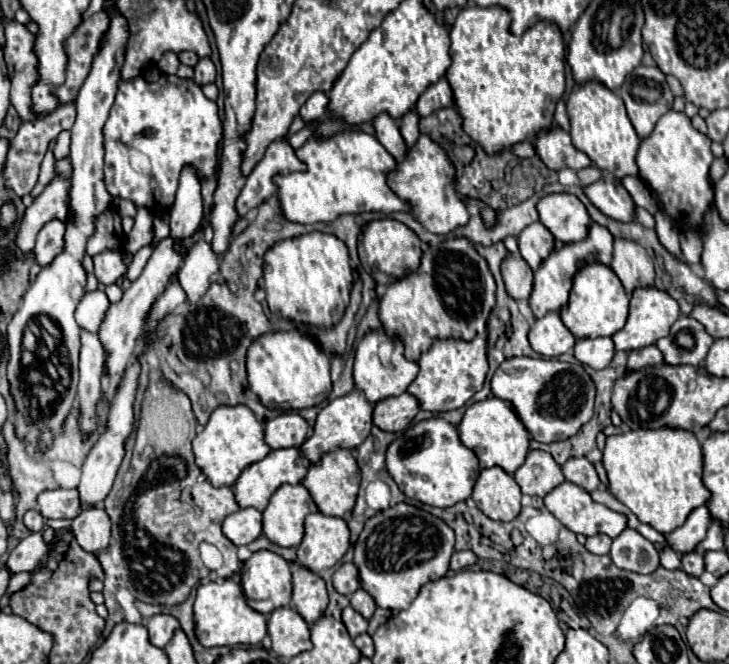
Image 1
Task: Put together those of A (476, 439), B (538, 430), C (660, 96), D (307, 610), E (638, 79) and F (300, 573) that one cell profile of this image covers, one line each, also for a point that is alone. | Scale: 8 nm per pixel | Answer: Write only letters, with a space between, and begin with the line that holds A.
A
B
C E
D F

